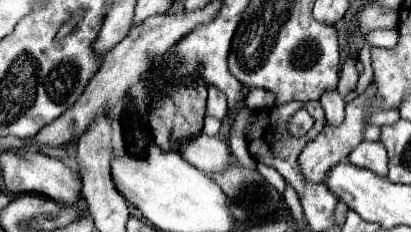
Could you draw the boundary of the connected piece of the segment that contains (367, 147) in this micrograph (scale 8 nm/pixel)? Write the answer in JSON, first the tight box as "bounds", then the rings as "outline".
{"bounds":[348,140,388,176],"outline":[[[364,140],[362,144],[358,144],[348,160],[360,168],[368,168],[380,176],[386,176],[388,174],[388,156],[386,156],[386,150],[384,150],[384,144],[382,142],[368,142]]]}

